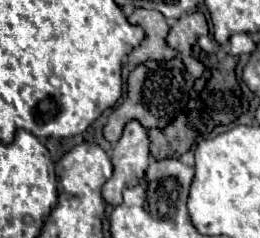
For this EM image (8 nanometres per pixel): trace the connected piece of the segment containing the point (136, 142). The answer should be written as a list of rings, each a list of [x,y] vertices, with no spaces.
[[[138,120],[124,126],[124,134],[118,140],[112,154],[114,174],[102,188],[102,198],[118,206],[122,202],[122,190],[136,186],[148,168],[148,132]]]

